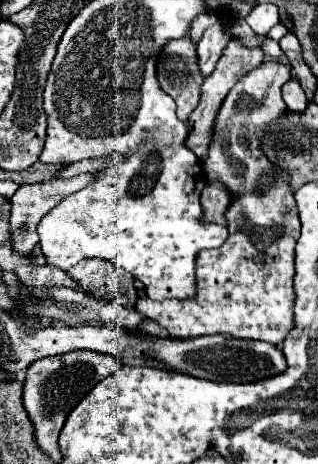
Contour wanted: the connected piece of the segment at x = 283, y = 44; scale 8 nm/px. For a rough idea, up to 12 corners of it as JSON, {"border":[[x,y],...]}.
{"border":[[290,31],[279,41],[283,51],[302,52],[299,40]]}

